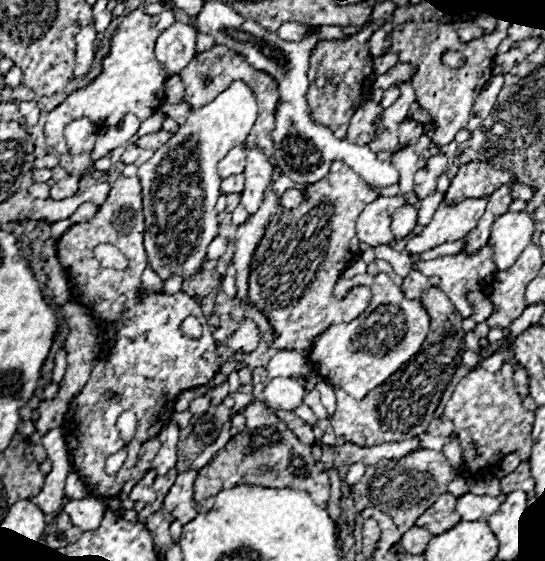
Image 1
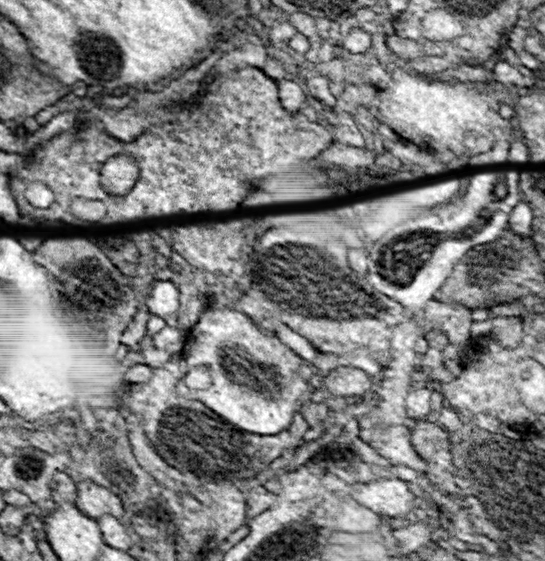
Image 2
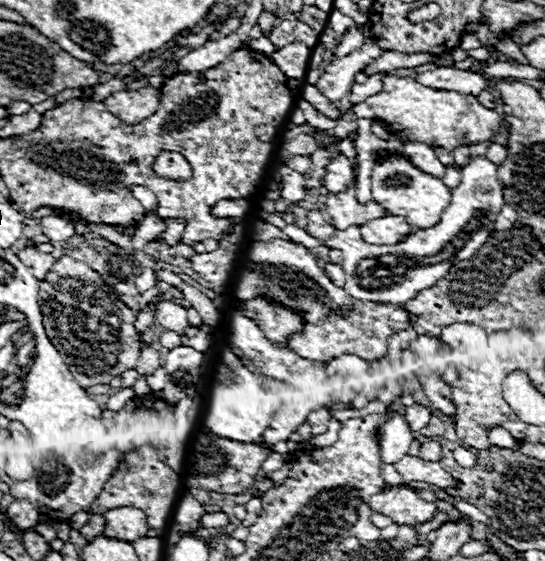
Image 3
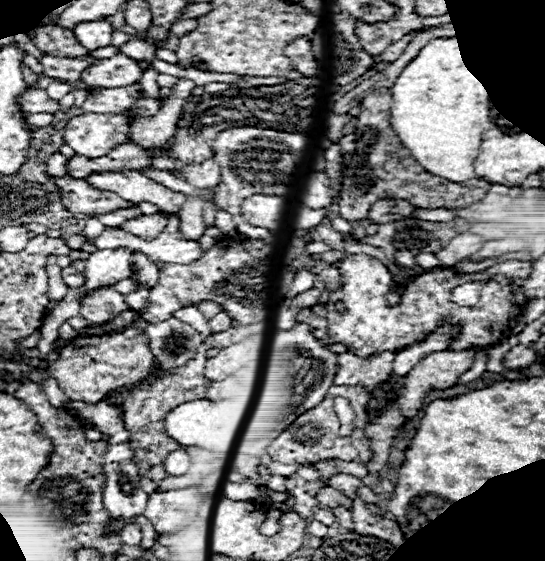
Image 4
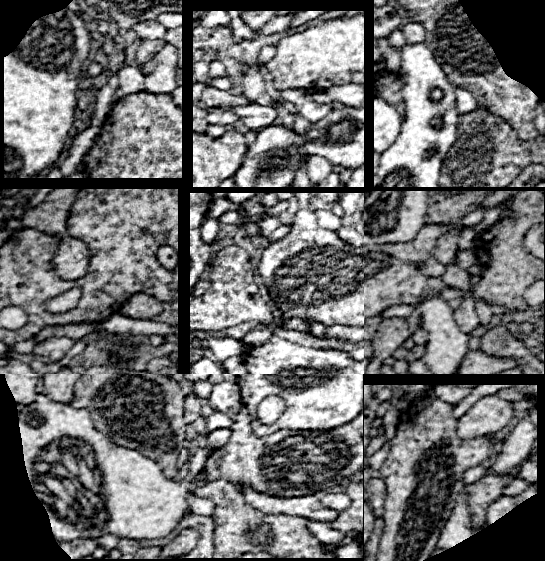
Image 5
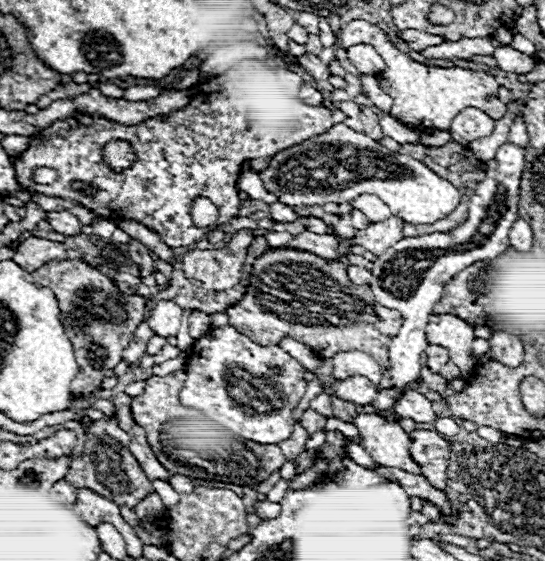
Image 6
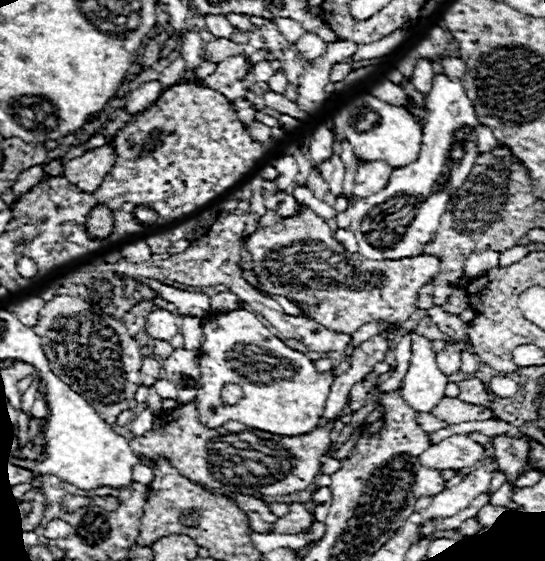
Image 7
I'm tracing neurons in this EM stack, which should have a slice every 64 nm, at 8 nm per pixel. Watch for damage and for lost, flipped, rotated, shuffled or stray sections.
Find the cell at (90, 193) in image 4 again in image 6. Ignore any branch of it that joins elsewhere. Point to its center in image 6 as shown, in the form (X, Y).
(430, 450)

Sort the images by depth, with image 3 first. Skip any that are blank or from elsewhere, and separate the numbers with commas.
3, 7, 5, 2, 6, 1, 4

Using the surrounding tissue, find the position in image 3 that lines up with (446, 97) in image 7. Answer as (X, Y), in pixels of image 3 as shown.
(479, 174)

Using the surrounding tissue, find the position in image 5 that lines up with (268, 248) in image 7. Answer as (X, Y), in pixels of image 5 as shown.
(279, 266)

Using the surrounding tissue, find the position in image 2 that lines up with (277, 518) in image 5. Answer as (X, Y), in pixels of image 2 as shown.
(147, 476)

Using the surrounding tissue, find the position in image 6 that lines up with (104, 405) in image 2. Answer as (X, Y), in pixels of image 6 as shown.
(105, 418)

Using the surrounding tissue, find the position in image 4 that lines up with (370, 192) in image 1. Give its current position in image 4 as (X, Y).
(157, 267)

